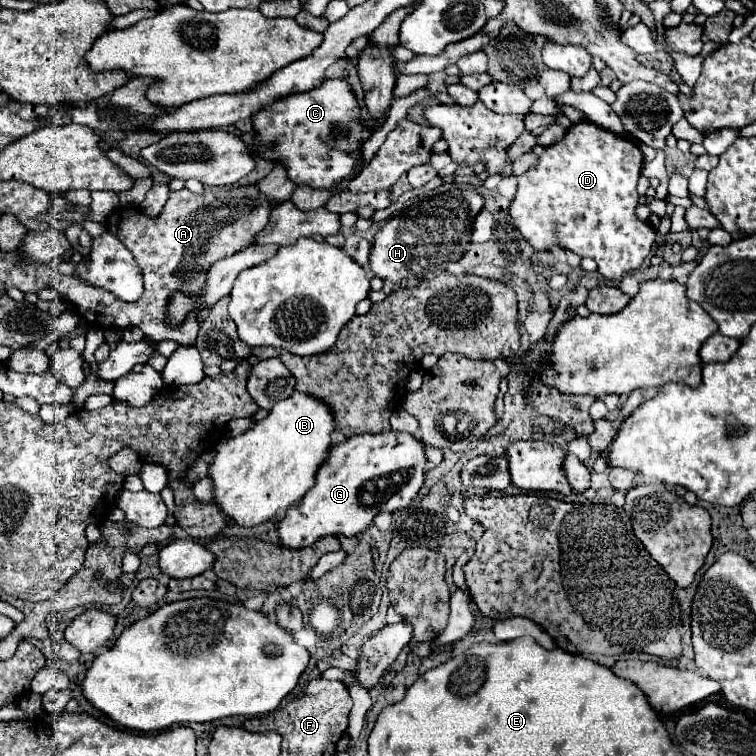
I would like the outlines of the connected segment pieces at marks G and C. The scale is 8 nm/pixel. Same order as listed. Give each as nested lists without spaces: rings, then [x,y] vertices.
[[[390,429],[376,435],[354,435],[340,445],[332,445],[326,465],[316,473],[316,485],[278,523],[282,545],[300,549],[322,535],[358,535],[380,511],[392,513],[408,507],[424,483],[424,467],[424,443],[410,433]]]
[[[338,79],[324,81],[316,89],[278,99],[256,113],[252,123],[258,143],[254,149],[264,159],[282,161],[290,179],[298,181],[298,185],[312,185],[314,189],[332,187],[354,173],[354,167],[360,163],[360,147],[372,135],[370,127],[358,119],[362,119],[362,111],[348,83]]]

